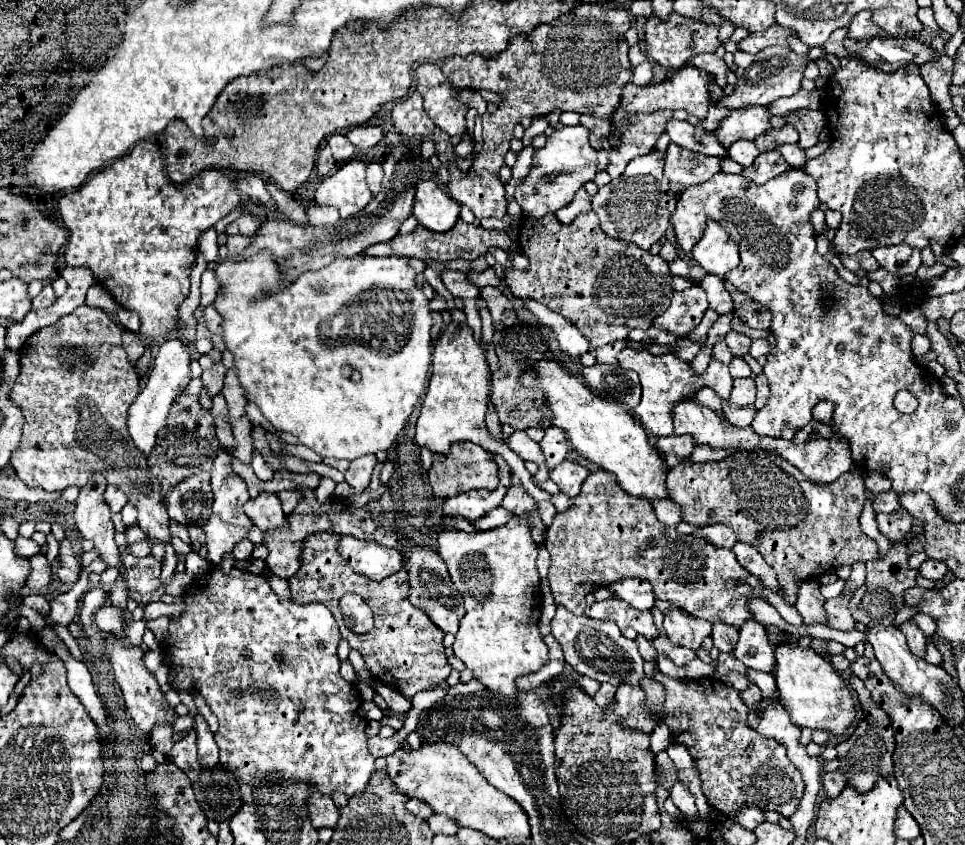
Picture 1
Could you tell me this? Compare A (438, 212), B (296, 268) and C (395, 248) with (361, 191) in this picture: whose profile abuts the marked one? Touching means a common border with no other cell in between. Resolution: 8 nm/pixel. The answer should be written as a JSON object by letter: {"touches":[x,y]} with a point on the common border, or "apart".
{"A":"apart","B":{"touches":[358,211]},"C":"apart"}

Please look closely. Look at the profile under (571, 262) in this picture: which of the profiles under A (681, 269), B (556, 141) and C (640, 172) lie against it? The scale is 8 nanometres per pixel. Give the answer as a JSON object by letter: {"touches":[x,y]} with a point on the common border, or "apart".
{"A":{"touches":[669,269]},"B":{"touches":[539,218]},"C":{"touches":[616,237]}}

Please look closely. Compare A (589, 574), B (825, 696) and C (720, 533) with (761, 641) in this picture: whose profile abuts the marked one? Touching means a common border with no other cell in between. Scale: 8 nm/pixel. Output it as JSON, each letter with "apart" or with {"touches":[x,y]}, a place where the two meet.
{"A":{"touches":[745,622]},"B":{"touches":[775,659]},"C":"apart"}

